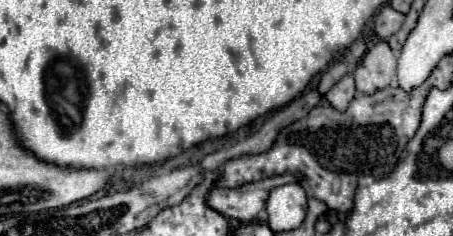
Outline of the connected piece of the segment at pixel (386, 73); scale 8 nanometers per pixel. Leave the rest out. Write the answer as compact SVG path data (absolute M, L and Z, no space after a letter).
M374 44L354 70L356 88L364 94L374 94L378 88L386 88L388 84L392 84L396 76L396 66L398 58L394 56L390 44Z

